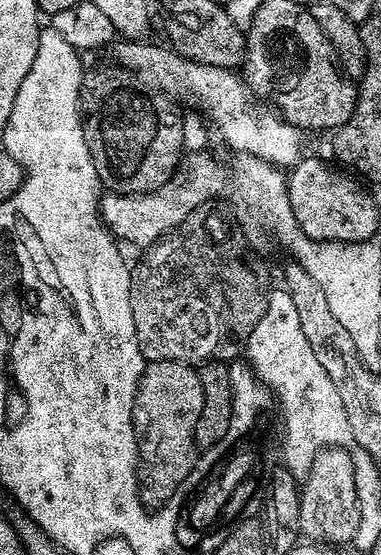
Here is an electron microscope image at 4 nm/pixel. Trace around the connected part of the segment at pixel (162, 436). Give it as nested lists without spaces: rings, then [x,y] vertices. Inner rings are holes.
[[[177,360],[147,362],[135,393],[133,428],[137,448],[143,446],[143,454],[151,458],[151,474],[143,474],[139,482],[147,482],[151,490],[159,490],[163,482],[182,478],[186,483],[195,467],[197,447],[195,429],[197,416],[201,416],[203,403],[203,379],[194,365]]]

